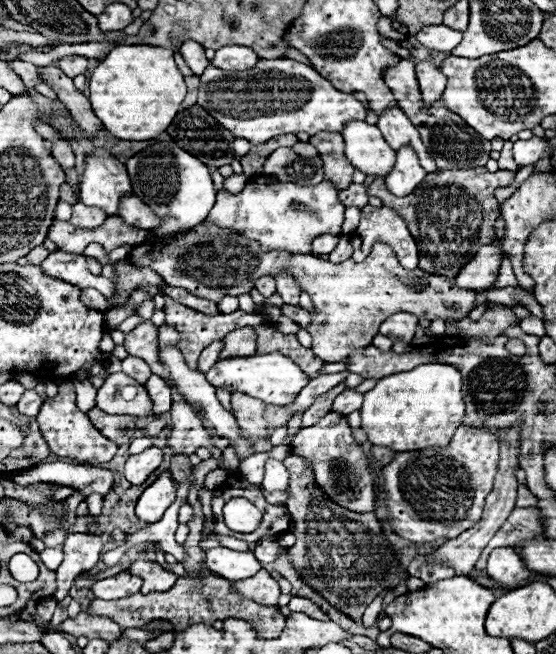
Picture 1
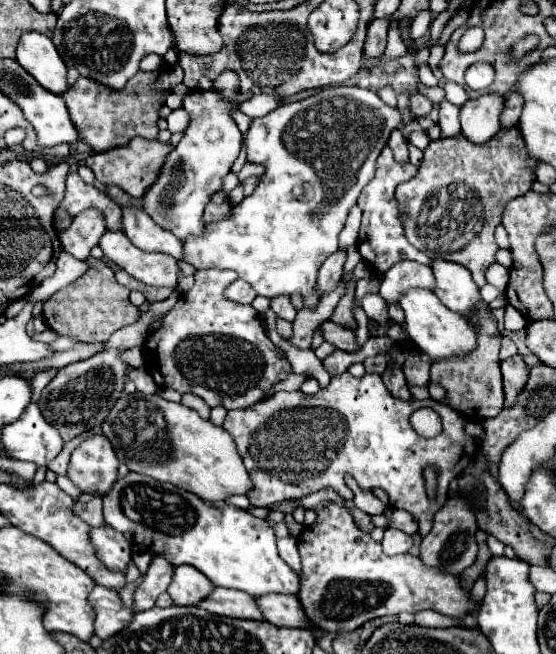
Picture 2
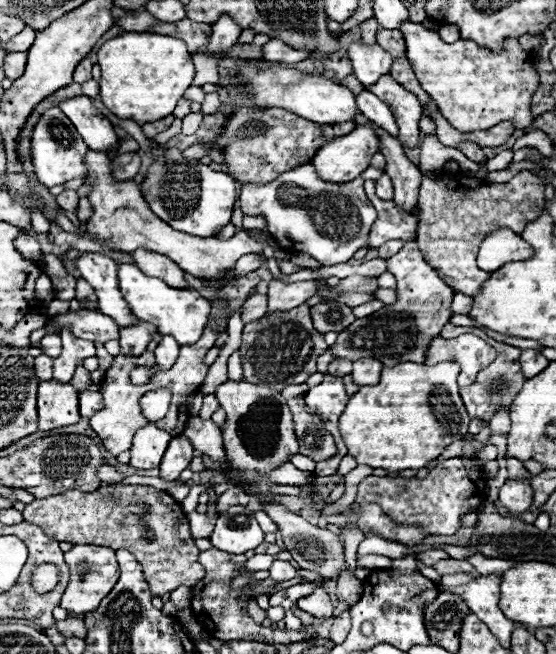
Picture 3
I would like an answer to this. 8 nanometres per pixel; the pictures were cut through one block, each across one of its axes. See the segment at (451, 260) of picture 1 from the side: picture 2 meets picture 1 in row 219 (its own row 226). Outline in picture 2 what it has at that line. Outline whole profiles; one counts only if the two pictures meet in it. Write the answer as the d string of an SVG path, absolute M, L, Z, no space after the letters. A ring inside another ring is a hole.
M518 128L500 130L484 144L474 144L462 134L454 138L440 136L440 140L430 142L424 150L424 160L416 176L400 184L396 190L400 220L408 242L430 254L434 260L442 258L466 266L472 272L474 282L484 286L486 270L496 262L498 244L494 240L494 230L500 224L502 206L506 206L510 198L530 190L536 180L536 166L538 164L526 158L526 150L522 150L522 136L518 134ZM448 186L450 214L428 214L428 218L418 218L428 200Z

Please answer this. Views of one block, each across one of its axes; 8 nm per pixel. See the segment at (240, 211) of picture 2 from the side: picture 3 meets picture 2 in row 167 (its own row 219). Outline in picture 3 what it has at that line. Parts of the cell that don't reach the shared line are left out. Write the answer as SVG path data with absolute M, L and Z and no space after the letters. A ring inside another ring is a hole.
M302 164L294 170L288 170L268 184L244 184L240 190L240 206L246 216L264 216L268 232L280 244L280 248L290 250L290 252L306 252L312 258L316 258L322 266L334 266L334 264L348 262L356 250L366 248L370 228L376 220L376 210L366 198L362 176L346 184L324 182L318 178L312 164Z

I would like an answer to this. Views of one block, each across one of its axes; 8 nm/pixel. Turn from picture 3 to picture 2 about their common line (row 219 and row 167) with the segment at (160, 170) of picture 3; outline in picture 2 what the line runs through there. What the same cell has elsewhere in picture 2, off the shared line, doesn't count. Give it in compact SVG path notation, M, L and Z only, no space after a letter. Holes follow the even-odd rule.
M228 68L218 74L212 90L194 90L184 98L182 108L190 116L184 136L166 156L156 182L140 198L146 214L150 214L158 226L170 230L182 242L188 236L204 234L204 208L210 198L222 190L222 180L240 154L242 132L232 118L232 112L238 110L238 86L238 74Z

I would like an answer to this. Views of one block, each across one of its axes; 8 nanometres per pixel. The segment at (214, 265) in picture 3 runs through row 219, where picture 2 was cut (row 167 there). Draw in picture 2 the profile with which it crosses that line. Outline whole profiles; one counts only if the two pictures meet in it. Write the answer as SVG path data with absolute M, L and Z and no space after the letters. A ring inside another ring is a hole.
M136 136L124 146L116 146L106 152L94 152L84 162L86 166L92 168L92 172L96 174L96 180L102 182L104 186L118 186L132 198L140 198L146 186L150 186L150 182L154 182L154 178L158 176L158 166L162 166L162 158L166 158L170 150L172 150L170 144L162 144L158 140L146 140L146 138Z

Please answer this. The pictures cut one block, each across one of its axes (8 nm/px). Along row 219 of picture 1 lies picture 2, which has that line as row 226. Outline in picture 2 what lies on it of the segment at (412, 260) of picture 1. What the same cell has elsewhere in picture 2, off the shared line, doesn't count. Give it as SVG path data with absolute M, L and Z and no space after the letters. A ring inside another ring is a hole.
M386 146L382 150L380 158L378 158L376 176L372 178L372 182L366 184L366 188L362 190L362 194L358 198L358 206L362 208L362 226L360 226L358 248L362 252L362 258L366 260L366 242L370 244L370 250L372 250L370 264L380 272L386 272L394 262L400 262L402 258L416 260L416 262L422 262L422 264L430 264L430 258L426 258L426 254L422 254L414 246L410 246L410 242L406 240L402 224L398 220L398 204L396 204L396 198L394 198L396 186L410 180L414 174L416 174L416 168L398 164L392 156L392 150Z

